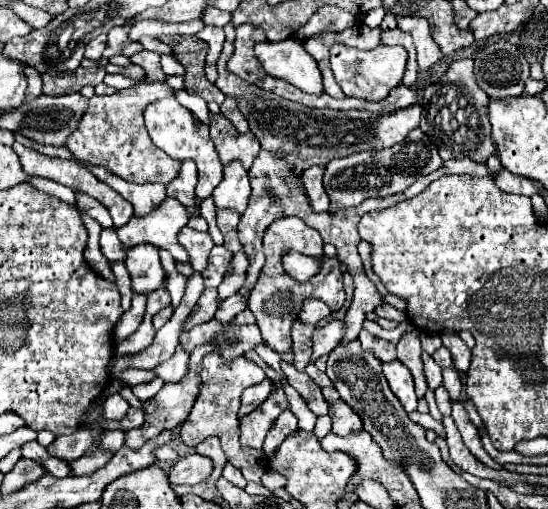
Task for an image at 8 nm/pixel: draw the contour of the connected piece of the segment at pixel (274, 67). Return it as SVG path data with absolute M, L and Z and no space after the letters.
M264 42L256 44L254 52L270 76L280 78L284 82L292 82L292 86L306 94L320 96L324 92L316 60L304 50L302 42Z

